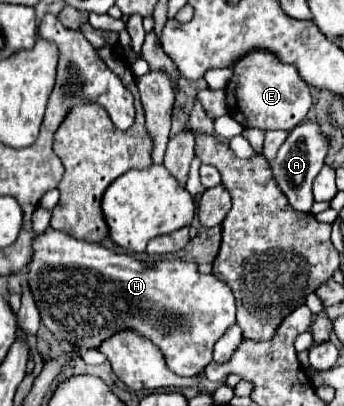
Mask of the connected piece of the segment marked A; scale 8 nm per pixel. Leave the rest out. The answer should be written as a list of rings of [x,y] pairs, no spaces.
[[[307,121],[297,125],[287,141],[279,147],[277,155],[273,161],[269,161],[273,179],[277,183],[277,187],[283,191],[283,195],[287,197],[287,201],[291,203],[291,207],[299,213],[309,213],[311,205],[313,205],[313,195],[311,195],[311,183],[317,177],[317,173],[323,167],[323,159],[327,155],[327,141],[323,137],[323,133],[319,131],[317,121]]]

